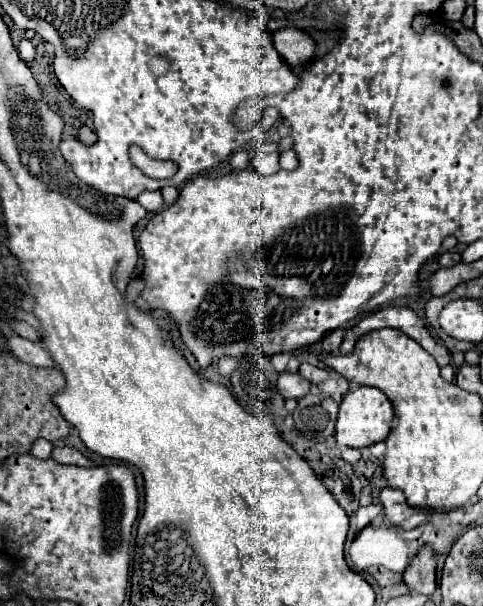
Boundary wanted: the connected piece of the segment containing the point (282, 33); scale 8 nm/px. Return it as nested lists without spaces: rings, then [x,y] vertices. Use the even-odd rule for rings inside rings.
[[[281,26],[281,30],[275,30],[273,44],[289,66],[307,64],[315,54],[315,42],[305,32],[293,26]]]

